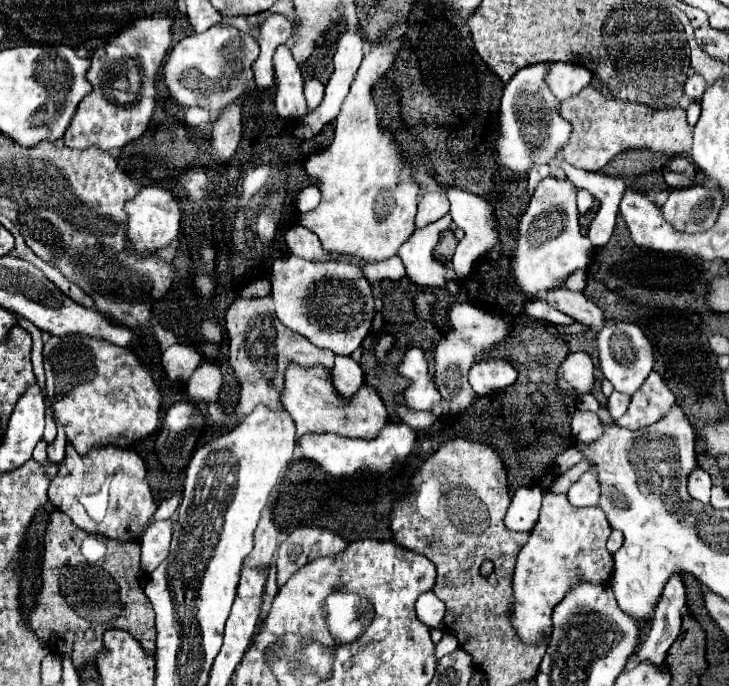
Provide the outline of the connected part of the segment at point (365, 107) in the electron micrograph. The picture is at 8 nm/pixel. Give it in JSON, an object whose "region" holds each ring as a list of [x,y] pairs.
{"region":[[[396,39],[390,43],[376,45],[364,53],[364,61],[358,73],[354,75],[350,93],[346,95],[346,101],[342,103],[342,109],[334,121],[334,139],[328,151],[324,151],[322,155],[310,155],[304,165],[306,173],[312,179],[318,179],[316,187],[320,189],[322,199],[318,209],[300,215],[300,223],[312,229],[320,237],[324,249],[332,253],[348,253],[366,261],[382,261],[396,255],[398,247],[414,233],[414,213],[420,201],[420,185],[414,177],[414,169],[406,163],[404,151],[394,143],[392,133],[380,125],[376,101],[372,95],[374,85],[386,75],[386,71],[392,69],[402,47],[402,39]]]}

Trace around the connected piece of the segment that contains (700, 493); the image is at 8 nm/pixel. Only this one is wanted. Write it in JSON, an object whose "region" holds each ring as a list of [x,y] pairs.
{"region":[[[700,467],[688,477],[688,491],[690,491],[690,495],[694,499],[702,501],[704,505],[710,503],[710,487],[712,487],[710,475],[704,469],[700,469]]]}

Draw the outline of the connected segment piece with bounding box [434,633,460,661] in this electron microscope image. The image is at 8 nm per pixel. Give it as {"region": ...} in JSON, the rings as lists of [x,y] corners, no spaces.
{"region":[[[444,633],[440,642],[436,644],[436,649],[434,649],[434,655],[436,655],[436,661],[440,661],[442,657],[452,653],[452,651],[459,648],[460,644],[454,635],[450,633]]]}

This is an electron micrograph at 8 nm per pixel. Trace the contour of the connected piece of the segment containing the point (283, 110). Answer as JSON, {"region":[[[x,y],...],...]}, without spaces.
{"region":[[[280,45],[274,55],[274,71],[276,71],[276,95],[274,95],[274,107],[280,119],[298,119],[302,117],[306,109],[304,99],[304,79],[300,73],[298,63],[292,59],[290,49],[286,45]]]}

